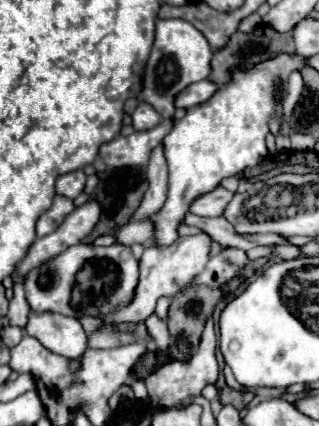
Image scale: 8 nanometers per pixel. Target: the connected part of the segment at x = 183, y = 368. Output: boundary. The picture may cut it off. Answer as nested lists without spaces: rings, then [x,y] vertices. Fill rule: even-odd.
[[[208,320],[206,328],[204,328],[204,334],[202,334],[202,340],[200,340],[200,346],[198,346],[198,350],[194,352],[194,356],[190,360],[168,362],[168,364],[164,364],[162,368],[158,368],[156,372],[152,372],[144,380],[144,384],[148,388],[148,394],[150,394],[150,406],[154,406],[154,410],[158,410],[158,408],[170,408],[176,402],[184,402],[184,400],[188,400],[192,396],[198,396],[204,386],[216,384],[218,374],[220,374],[220,366],[218,366],[218,360],[216,360],[214,322]]]

